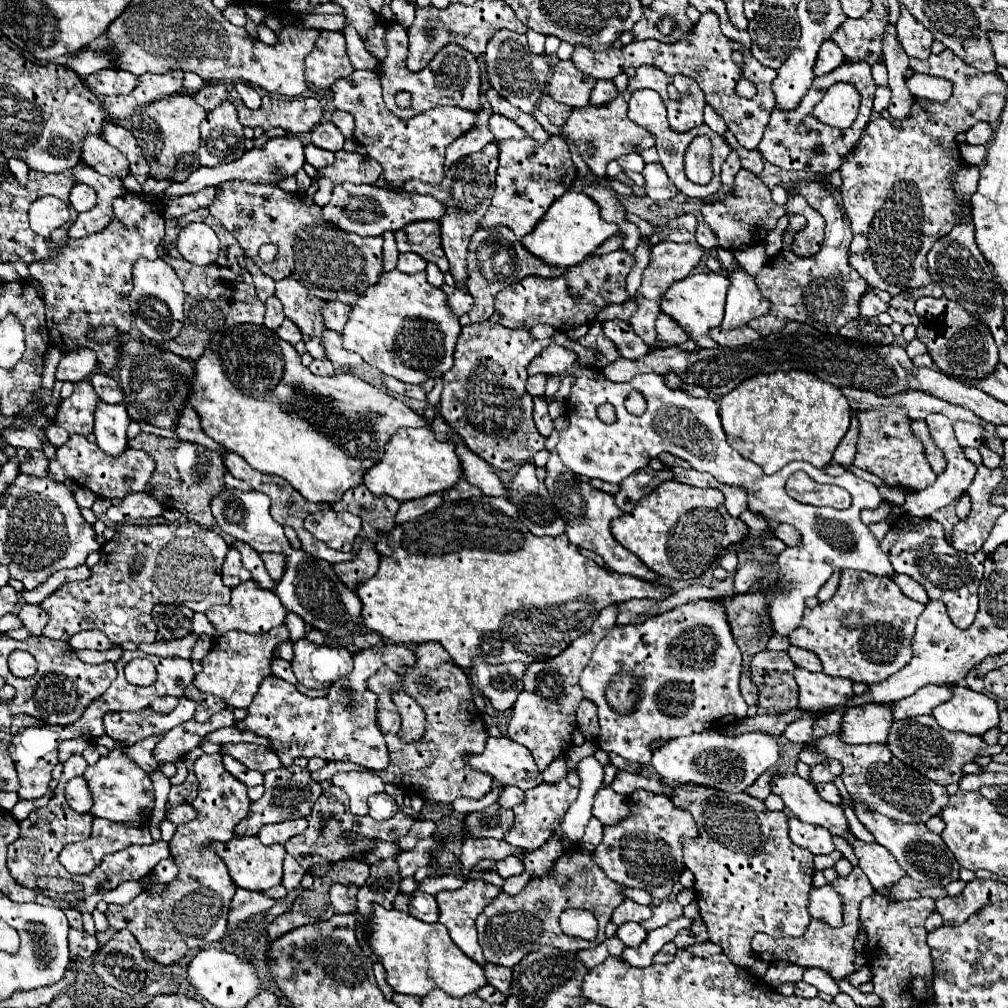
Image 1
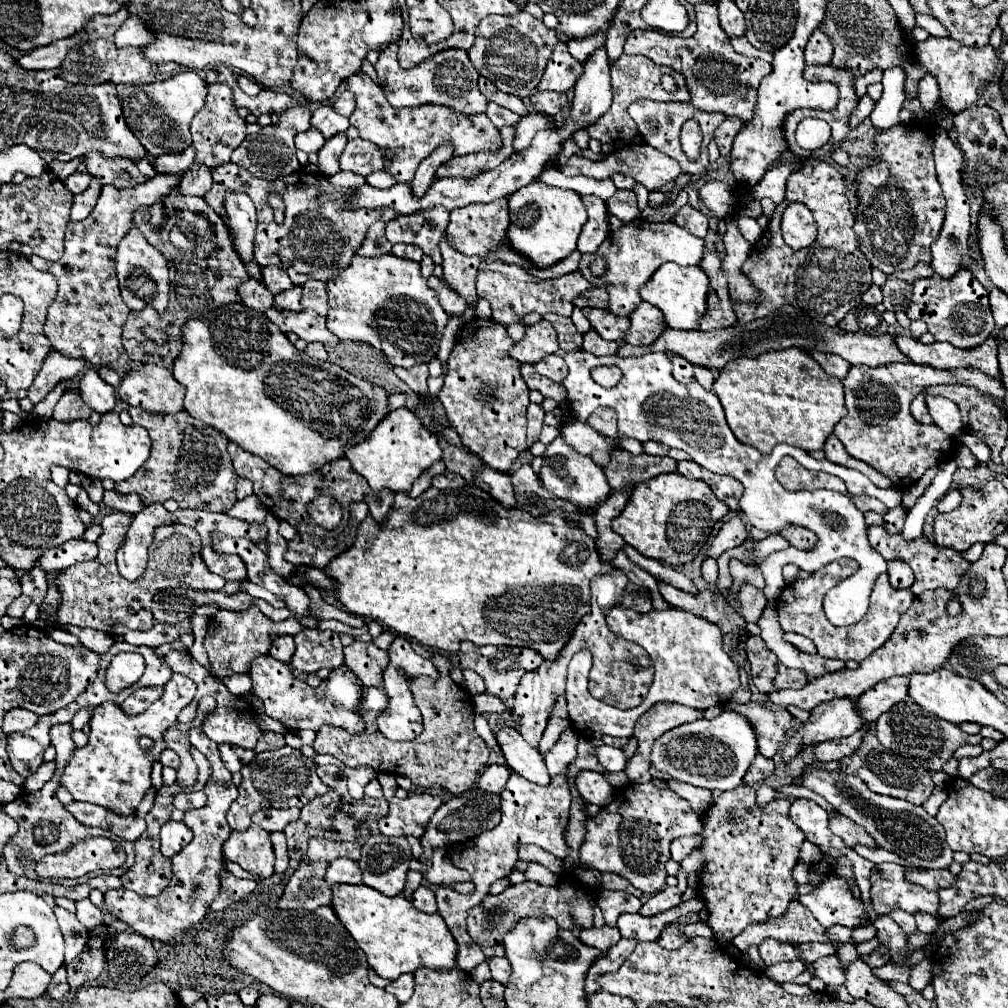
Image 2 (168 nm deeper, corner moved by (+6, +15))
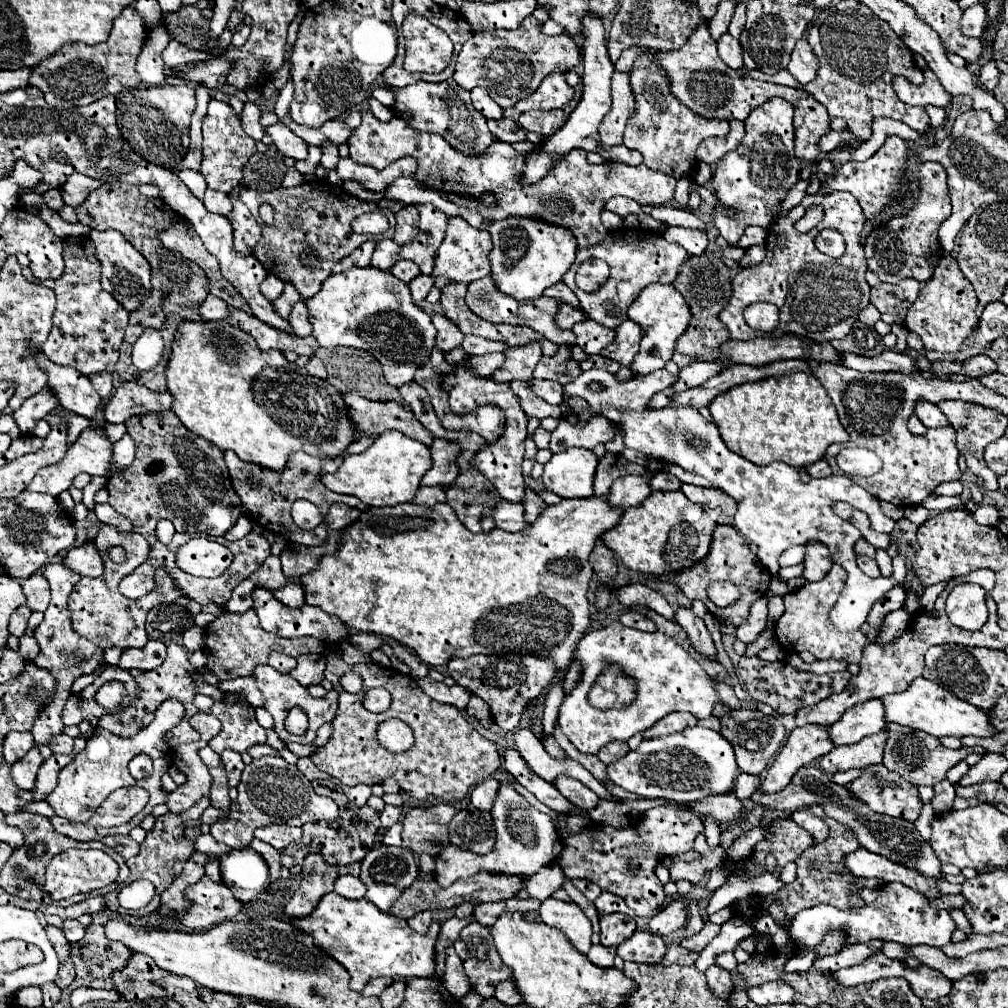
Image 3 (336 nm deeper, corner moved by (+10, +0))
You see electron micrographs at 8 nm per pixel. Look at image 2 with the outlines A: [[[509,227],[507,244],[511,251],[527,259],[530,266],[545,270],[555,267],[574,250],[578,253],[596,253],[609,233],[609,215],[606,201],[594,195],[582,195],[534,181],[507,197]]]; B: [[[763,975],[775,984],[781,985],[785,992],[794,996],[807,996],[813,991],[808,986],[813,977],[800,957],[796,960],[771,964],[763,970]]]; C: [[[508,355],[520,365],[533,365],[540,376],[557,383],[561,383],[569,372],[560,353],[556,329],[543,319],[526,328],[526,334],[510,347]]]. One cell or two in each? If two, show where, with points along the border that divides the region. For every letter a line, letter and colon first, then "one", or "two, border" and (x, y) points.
A: two, border (581, 197), (581, 202), (586, 210), (586, 221), (582, 225), (576, 241), (577, 249)
B: two, border (780, 984), (792, 981), (807, 985)
C: two, border (559, 353), (546, 354), (532, 364)

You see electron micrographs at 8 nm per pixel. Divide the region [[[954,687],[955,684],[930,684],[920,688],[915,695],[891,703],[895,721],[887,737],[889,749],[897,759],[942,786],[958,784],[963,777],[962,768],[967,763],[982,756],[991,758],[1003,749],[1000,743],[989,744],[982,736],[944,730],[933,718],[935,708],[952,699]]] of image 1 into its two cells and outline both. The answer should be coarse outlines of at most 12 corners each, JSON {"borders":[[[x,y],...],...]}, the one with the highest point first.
{"borders":[[[930,684],[891,703],[898,721],[932,715],[955,684]],[[932,715],[895,720],[897,759],[942,786],[1003,749],[944,730]]]}

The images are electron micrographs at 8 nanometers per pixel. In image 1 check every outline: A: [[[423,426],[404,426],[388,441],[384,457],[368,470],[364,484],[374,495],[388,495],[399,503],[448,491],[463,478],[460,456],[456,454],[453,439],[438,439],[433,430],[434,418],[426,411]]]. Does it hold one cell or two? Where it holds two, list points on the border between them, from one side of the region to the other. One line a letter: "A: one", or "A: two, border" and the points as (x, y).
A: one

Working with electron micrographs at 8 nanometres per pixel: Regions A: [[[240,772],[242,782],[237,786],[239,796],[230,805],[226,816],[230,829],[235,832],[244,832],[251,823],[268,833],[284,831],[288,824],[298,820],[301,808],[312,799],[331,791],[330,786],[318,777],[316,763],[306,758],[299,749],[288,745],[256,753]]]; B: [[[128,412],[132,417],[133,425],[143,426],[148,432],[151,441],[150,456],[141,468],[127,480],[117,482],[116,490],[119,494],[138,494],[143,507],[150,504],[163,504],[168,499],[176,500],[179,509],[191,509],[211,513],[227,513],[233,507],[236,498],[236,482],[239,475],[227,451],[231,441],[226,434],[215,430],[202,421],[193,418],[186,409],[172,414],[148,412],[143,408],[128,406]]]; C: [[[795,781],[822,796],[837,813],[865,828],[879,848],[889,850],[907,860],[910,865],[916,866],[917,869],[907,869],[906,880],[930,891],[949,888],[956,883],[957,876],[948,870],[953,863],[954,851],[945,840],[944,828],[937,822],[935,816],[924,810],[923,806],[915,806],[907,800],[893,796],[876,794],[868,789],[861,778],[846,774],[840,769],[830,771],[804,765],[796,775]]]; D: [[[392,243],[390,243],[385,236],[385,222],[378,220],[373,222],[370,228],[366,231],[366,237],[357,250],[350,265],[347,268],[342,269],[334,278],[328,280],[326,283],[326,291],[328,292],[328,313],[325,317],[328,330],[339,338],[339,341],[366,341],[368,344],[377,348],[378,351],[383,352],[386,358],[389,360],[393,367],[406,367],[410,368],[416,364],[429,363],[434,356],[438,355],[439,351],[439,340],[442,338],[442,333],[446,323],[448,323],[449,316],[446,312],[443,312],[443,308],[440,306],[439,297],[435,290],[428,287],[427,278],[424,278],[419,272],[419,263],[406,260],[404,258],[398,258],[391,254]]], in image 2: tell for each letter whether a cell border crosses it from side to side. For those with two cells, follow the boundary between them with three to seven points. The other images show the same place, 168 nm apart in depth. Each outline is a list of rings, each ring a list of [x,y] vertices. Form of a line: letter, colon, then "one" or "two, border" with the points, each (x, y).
A: two, border (300, 809), (294, 806), (283, 808), (265, 807), (256, 811), (251, 816), (251, 822)
B: one
C: two, border (917, 869), (932, 868), (947, 869)
D: two, border (390, 253), (386, 252), (373, 256), (356, 255)

